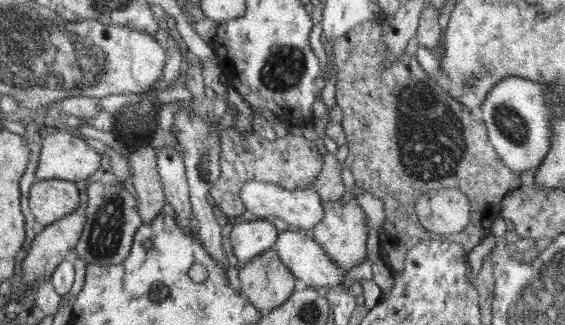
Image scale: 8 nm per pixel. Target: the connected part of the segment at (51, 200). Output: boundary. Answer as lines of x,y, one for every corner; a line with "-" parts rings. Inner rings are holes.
44,180
30,188
29,203
37,227
44,228
74,213
80,204
80,194
74,182

